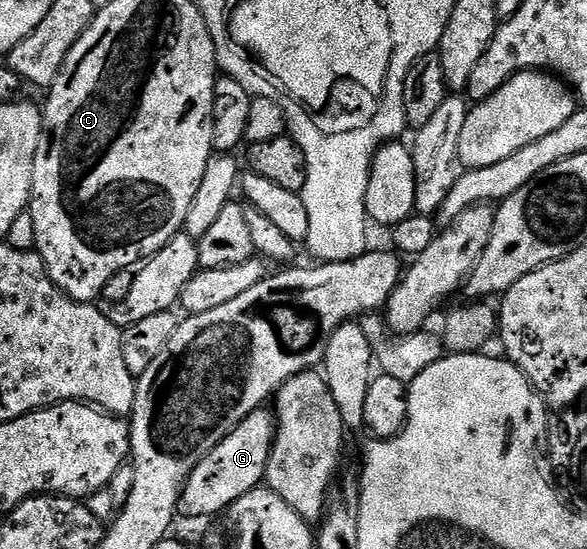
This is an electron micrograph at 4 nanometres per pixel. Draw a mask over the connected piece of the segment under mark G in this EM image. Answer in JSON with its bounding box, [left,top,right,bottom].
[178,407,275,516]

